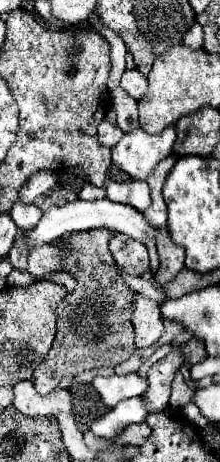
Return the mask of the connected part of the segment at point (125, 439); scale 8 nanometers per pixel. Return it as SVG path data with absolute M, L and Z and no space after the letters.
M132 423L120 433L118 443L122 443L122 445L144 445L150 435L152 435L152 429L148 427L148 423Z

